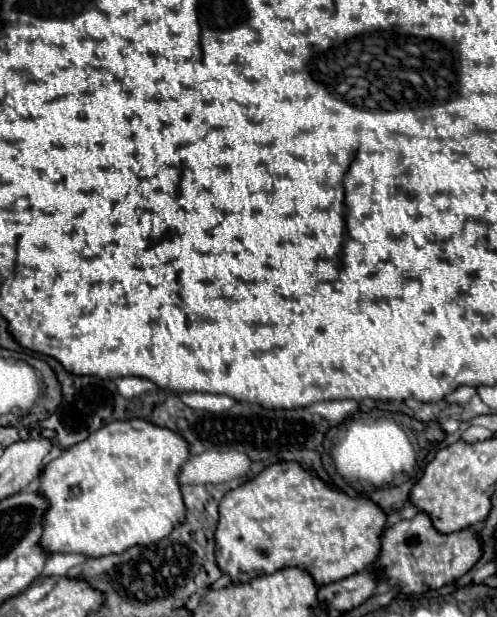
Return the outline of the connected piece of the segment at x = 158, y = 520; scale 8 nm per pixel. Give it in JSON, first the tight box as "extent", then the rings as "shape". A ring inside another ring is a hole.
{"extent":[40,419,190,557],"shape":[[[144,419],[112,421],[104,427],[100,427],[86,441],[70,447],[58,459],[50,461],[44,467],[44,473],[40,475],[40,479],[42,479],[40,491],[52,501],[52,509],[48,509],[48,513],[44,515],[44,533],[42,533],[44,549],[48,553],[80,553],[80,555],[88,555],[88,557],[104,557],[104,555],[110,555],[110,553],[122,553],[122,551],[126,551],[134,545],[148,545],[148,543],[156,543],[164,537],[168,537],[168,533],[172,533],[172,529],[176,525],[180,525],[180,521],[184,521],[184,517],[186,517],[186,505],[184,505],[184,499],[182,499],[178,475],[180,475],[182,465],[188,461],[188,457],[190,457],[190,443],[180,433],[166,429],[166,427],[158,427],[150,421],[144,421]]]}

